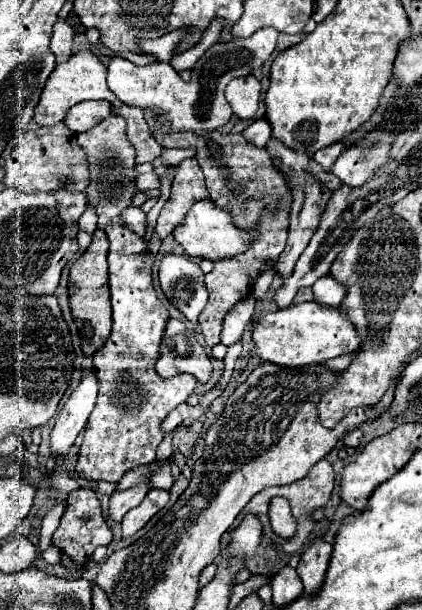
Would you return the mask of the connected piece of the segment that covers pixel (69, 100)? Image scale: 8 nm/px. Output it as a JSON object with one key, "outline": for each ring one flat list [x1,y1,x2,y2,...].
{"outline":[[81,50,77,54,73,54,69,58,69,62,65,64,57,64,55,70,51,72,45,88,43,88,43,94,41,94,41,100,39,104,35,106,35,116,33,120,39,124,39,126,55,126,57,122,61,122,65,118,65,112,83,102,83,100,109,100,114,107,114,112,117,108,121,107,123,103,117,100,115,94,111,94,111,90,107,90,107,70,103,66,103,62,89,50]]}

